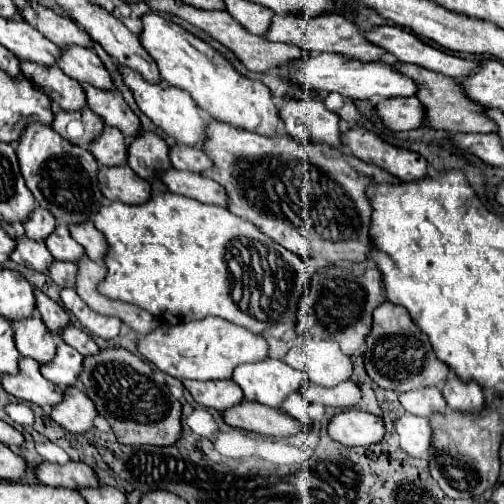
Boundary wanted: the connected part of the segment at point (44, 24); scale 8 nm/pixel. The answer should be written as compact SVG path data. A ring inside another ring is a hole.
M26 2L20 8L20 16L34 26L38 32L42 32L46 38L50 38L56 46L84 46L92 48L94 40L88 36L86 30L82 30L72 18L60 16L52 12L50 8L44 8L36 2Z

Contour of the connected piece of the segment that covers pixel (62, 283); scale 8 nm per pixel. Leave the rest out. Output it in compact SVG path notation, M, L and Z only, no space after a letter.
M54 262L48 270L50 278L60 286L60 288L74 288L76 286L76 274L78 266L72 262Z

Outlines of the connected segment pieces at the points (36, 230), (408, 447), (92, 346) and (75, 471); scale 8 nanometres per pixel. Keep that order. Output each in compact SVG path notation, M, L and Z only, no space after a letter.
M36 206L36 210L32 212L32 218L28 218L28 222L24 222L24 228L26 228L26 236L30 240L44 242L56 228L56 220L52 218L52 214L48 214L48 210Z
M404 414L396 420L396 432L402 450L412 458L426 458L426 452L432 446L432 426L426 418Z
M68 326L68 330L64 330L60 338L62 338L66 344L74 346L82 356L94 356L94 354L100 352L98 344L96 344L84 330L80 330L80 328L76 328L76 326Z
M44 462L38 466L36 474L42 484L54 488L70 488L70 490L98 488L96 472L84 462L68 462L68 464Z

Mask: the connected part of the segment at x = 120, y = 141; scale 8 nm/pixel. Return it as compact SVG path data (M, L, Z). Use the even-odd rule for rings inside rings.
M106 126L104 132L90 144L90 152L102 166L124 166L128 162L128 146L120 130Z

